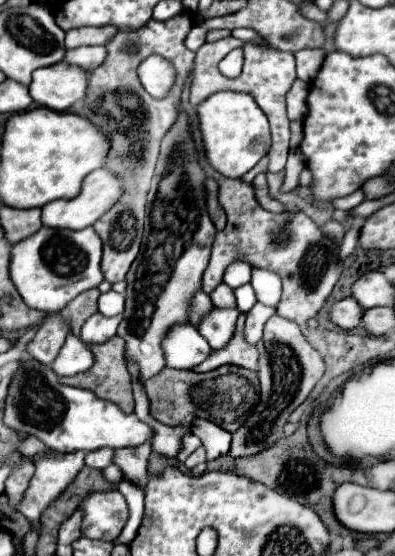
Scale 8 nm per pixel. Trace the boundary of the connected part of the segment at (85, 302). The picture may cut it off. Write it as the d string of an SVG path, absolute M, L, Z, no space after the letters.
M92 288L92 290L86 290L82 292L76 300L72 300L66 308L64 308L64 314L70 318L72 322L72 334L80 336L80 328L82 324L94 314L98 312L98 296L100 296L100 290L98 288Z

